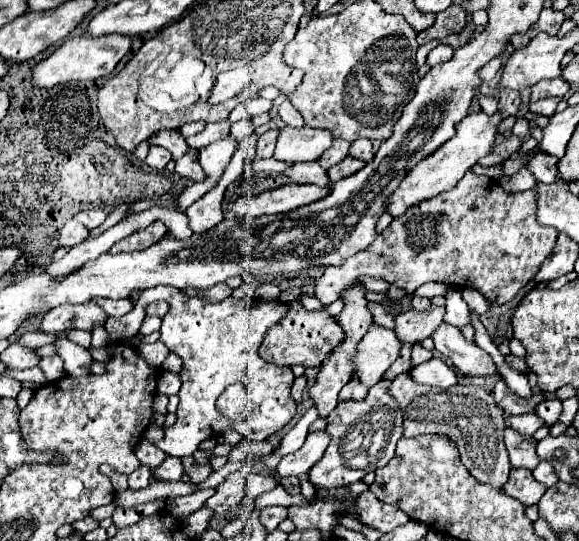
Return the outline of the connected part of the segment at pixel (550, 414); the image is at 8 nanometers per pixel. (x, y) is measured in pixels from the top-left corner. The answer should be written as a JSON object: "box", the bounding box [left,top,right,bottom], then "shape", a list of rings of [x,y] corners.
{"box":[535,399,562,427],"shape":[[[559,399],[545,400],[535,409],[535,413],[541,417],[544,423],[551,427],[558,420],[562,411],[562,402]]]}

